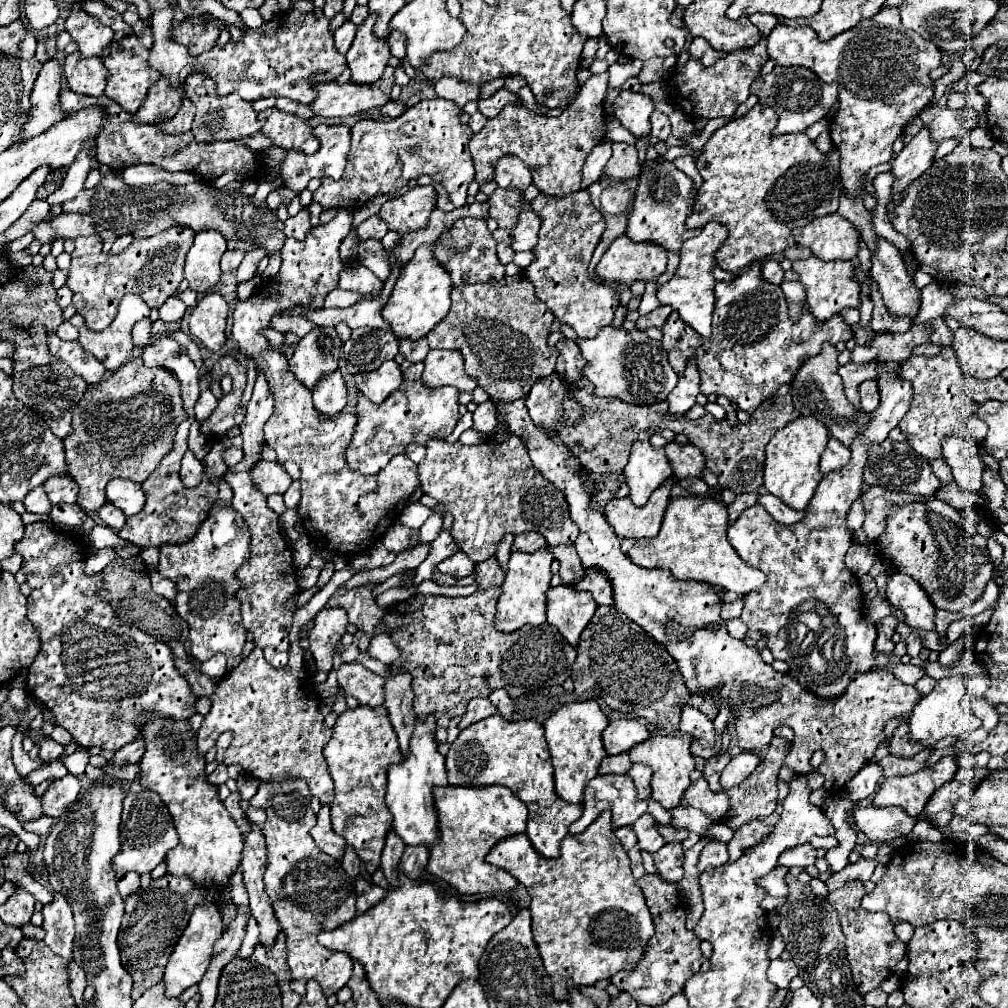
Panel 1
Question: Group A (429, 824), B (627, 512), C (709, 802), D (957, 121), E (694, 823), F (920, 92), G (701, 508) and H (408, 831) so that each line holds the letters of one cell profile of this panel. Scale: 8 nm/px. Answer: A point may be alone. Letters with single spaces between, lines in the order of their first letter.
A H
B
C
D
E
F
G

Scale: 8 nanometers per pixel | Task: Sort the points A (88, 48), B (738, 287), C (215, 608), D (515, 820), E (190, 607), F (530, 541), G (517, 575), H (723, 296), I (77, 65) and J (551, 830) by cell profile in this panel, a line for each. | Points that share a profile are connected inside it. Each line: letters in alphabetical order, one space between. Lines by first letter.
A
B H
C E
D
F
G
I
J

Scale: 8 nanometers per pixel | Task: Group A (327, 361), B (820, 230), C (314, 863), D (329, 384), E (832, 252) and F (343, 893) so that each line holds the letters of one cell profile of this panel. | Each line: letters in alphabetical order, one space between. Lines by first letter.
A
B E
C F
D

